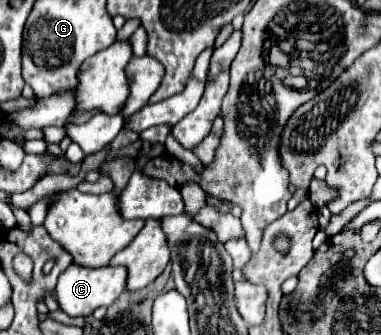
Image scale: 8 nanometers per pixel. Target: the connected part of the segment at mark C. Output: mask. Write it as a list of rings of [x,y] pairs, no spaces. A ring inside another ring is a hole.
[[[72,264],[68,266],[56,286],[56,300],[60,308],[70,314],[70,316],[90,316],[96,308],[100,306],[112,306],[118,296],[126,290],[126,280],[128,280],[128,270],[124,266],[104,266],[104,268],[86,268]]]

